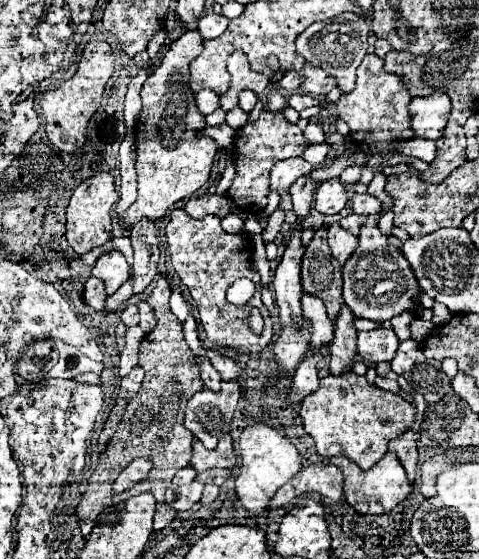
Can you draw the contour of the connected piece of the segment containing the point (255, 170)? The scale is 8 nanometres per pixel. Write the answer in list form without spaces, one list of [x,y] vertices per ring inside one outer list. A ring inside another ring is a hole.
[[[263,110],[261,116],[255,122],[245,124],[243,128],[237,130],[233,138],[233,160],[235,160],[235,180],[229,188],[229,198],[245,212],[257,214],[263,212],[267,206],[267,196],[269,196],[269,172],[275,166],[275,162],[293,158],[293,156],[303,156],[305,148],[309,142],[305,140],[301,128],[297,124],[291,124],[285,120],[283,112],[269,112]]]

